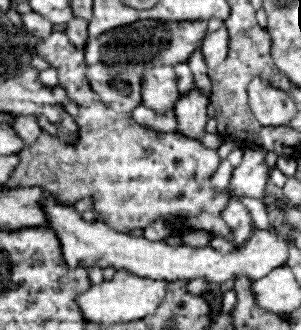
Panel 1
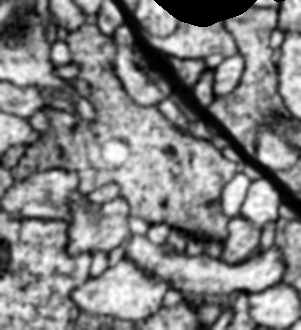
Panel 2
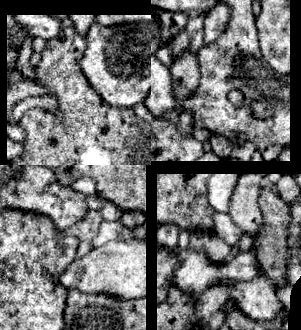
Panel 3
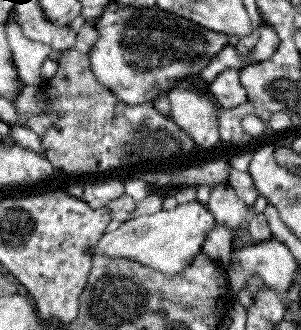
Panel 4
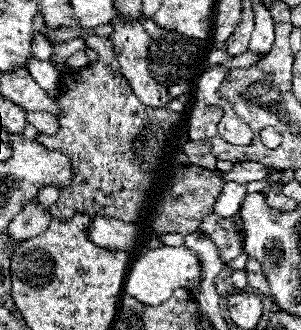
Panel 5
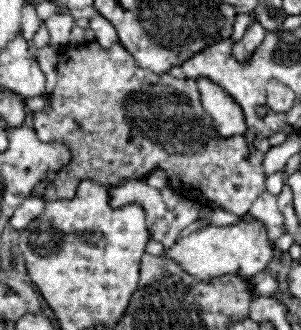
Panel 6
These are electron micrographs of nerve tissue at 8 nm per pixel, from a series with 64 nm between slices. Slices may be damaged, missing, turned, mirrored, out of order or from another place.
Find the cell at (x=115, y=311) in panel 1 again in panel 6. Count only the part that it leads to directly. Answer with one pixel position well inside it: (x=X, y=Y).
(x=244, y=249)

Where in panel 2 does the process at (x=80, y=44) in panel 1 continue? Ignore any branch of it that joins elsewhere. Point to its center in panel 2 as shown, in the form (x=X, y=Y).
(x=110, y=16)

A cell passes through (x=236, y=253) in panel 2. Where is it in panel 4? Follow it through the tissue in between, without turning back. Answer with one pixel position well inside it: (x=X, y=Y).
(x=242, y=182)

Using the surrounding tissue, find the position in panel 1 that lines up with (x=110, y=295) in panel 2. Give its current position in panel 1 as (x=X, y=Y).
(x=115, y=295)

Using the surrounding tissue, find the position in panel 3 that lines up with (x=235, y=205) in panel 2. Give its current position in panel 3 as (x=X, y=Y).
(x=220, y=198)

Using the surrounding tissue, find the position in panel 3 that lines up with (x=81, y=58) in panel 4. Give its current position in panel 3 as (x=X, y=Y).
(x=63, y=56)

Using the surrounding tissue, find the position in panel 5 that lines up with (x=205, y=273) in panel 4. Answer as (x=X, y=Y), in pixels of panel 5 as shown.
(x=181, y=303)

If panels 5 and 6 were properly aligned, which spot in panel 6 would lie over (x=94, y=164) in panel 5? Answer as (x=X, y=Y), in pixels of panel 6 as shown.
(x=98, y=132)

